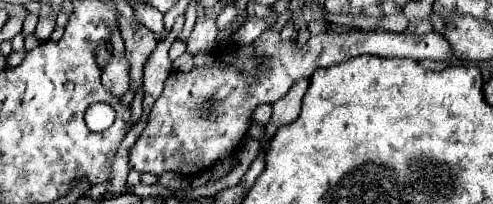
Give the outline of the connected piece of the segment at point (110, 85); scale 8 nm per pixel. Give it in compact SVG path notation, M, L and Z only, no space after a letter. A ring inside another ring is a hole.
M112 56L110 58L110 62L102 70L102 84L116 98L122 98L128 92L128 62L126 62L126 56Z

